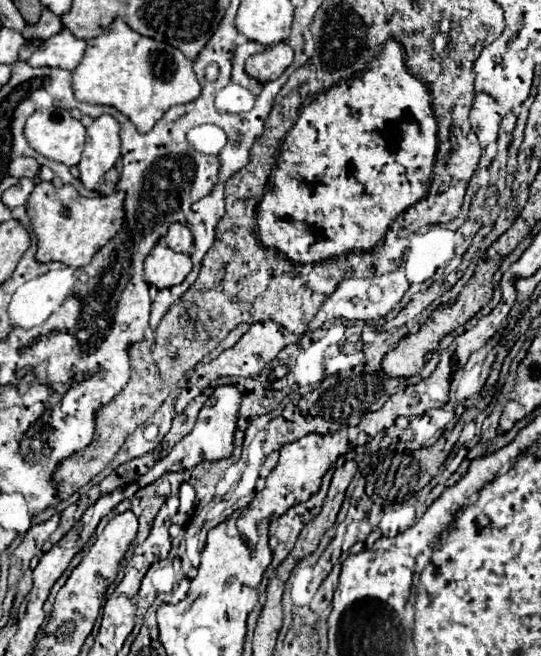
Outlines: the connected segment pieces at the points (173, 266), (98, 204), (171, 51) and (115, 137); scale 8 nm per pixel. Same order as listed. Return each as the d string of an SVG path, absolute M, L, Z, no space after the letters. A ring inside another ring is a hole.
M163 241L153 247L143 263L143 279L159 289L179 285L191 273L191 257L169 249Z
M49 181L35 185L27 199L27 217L37 237L35 259L39 263L59 261L69 267L85 267L91 257L119 231L123 223L123 191L115 191L107 197L81 197L73 185L55 187Z
M115 19L109 31L87 41L83 59L73 71L71 87L77 101L115 107L129 117L139 133L151 131L169 107L191 103L201 93L191 61L181 51L167 43L137 35L121 19Z
M111 115L97 117L87 127L85 149L79 163L81 183L85 189L93 191L99 179L115 165L121 155L121 139L119 139L119 123Z

